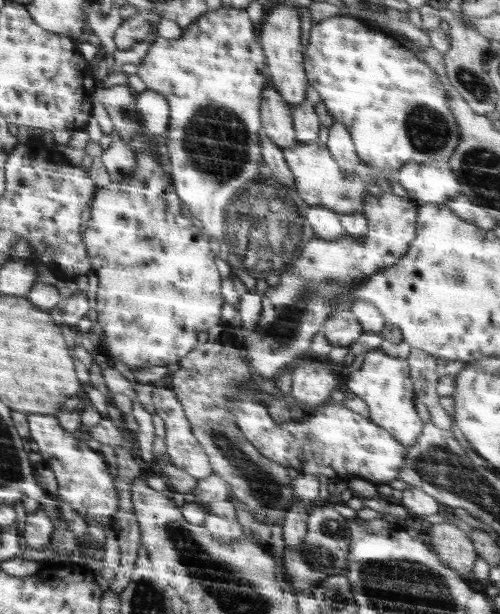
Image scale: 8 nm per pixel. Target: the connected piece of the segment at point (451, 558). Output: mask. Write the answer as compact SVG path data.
M447 521L432 525L431 530L428 538L430 538L431 545L434 546L434 551L441 556L442 562L458 572L462 578L469 580L477 555L475 546L468 535L454 523Z

